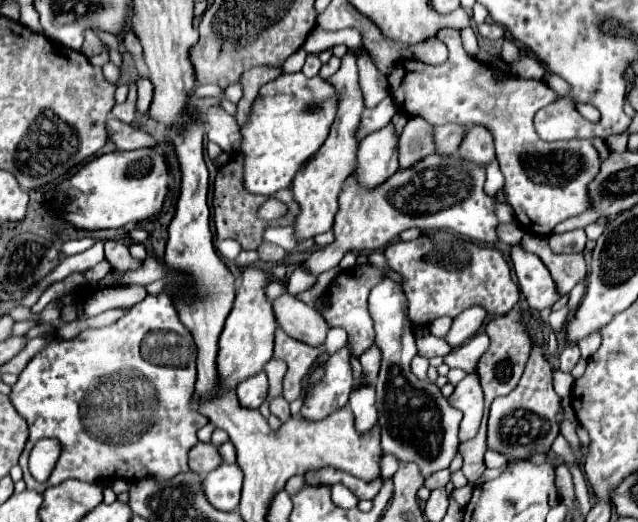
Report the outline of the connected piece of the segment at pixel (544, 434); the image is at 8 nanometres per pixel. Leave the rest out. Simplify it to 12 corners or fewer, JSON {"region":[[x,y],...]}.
{"region":[[534,343],[490,405],[488,449],[526,459],[560,433],[552,367]]}

